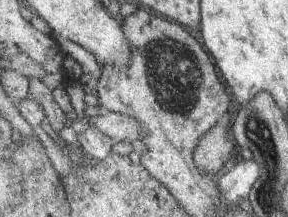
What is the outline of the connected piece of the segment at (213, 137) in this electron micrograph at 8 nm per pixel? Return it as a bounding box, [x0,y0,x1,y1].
[195,127,237,176]

